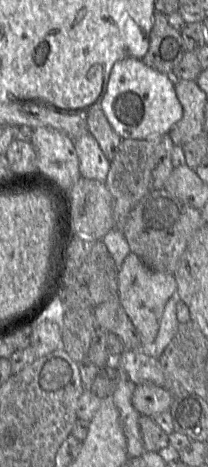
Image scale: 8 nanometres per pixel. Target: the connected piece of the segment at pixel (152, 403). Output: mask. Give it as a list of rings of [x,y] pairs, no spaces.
[[[137,385],[132,395],[132,405],[140,415],[152,417],[169,411],[173,399],[162,387]]]

